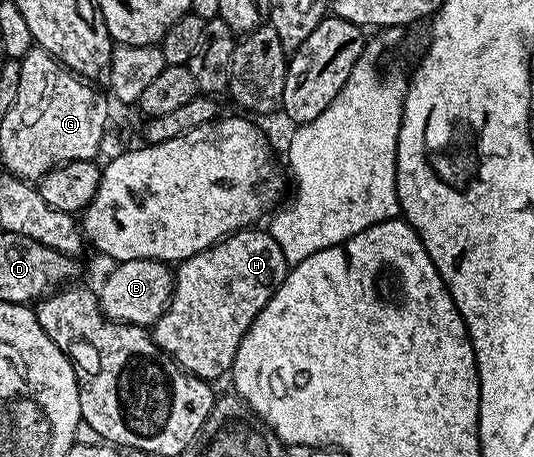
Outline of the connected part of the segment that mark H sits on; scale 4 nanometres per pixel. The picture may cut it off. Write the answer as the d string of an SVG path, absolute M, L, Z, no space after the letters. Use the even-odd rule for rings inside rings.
M260 229L236 231L213 247L208 247L179 264L174 271L172 300L168 302L162 317L151 328L150 334L157 345L171 355L185 371L199 379L217 381L216 379L223 375L225 378L231 372L238 345L242 345L242 337L246 337L258 313L266 309L270 297L274 297L274 293L288 276L290 264L286 257L282 257L282 249L278 246L278 241L274 241L271 230L256 230Z

